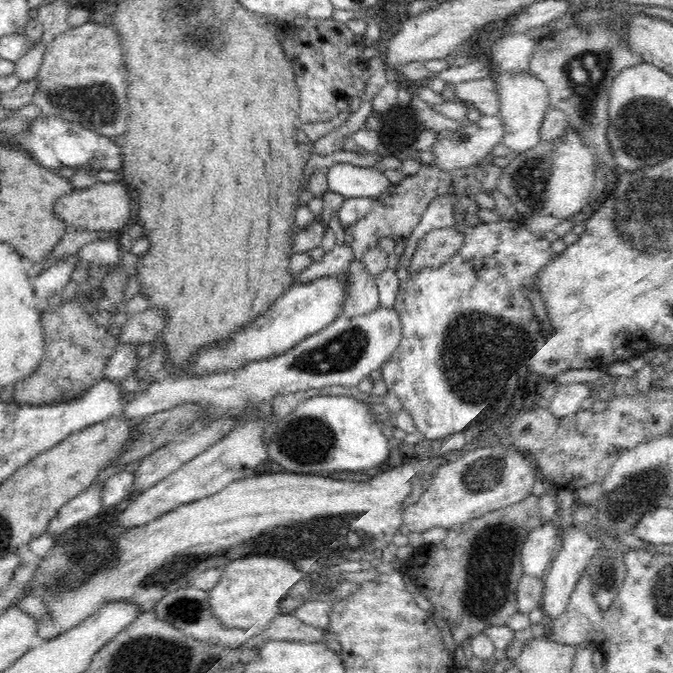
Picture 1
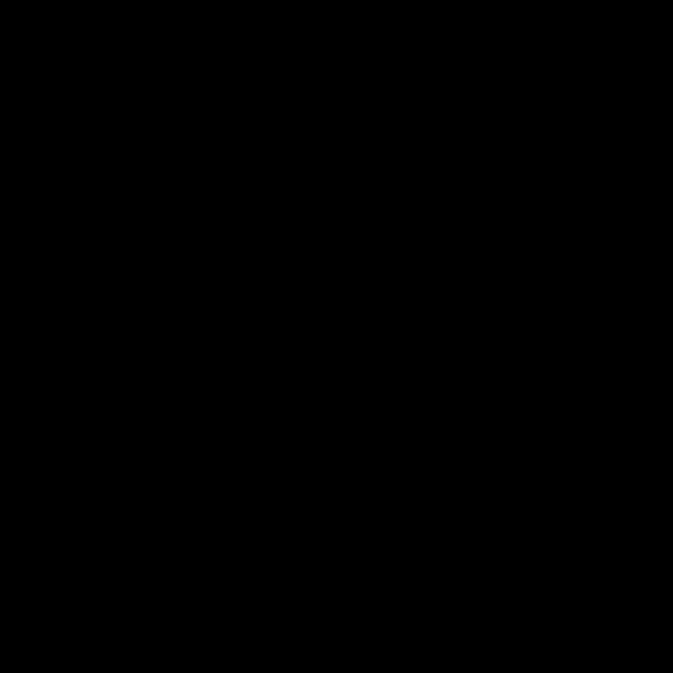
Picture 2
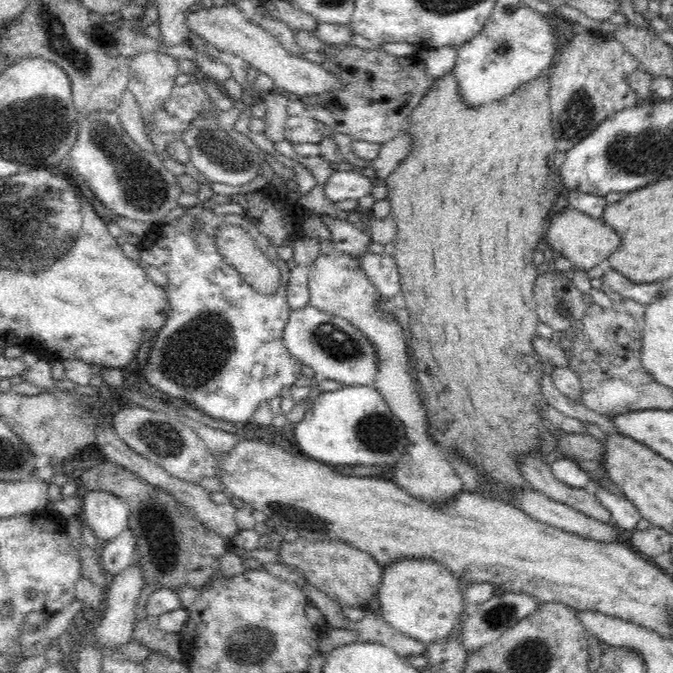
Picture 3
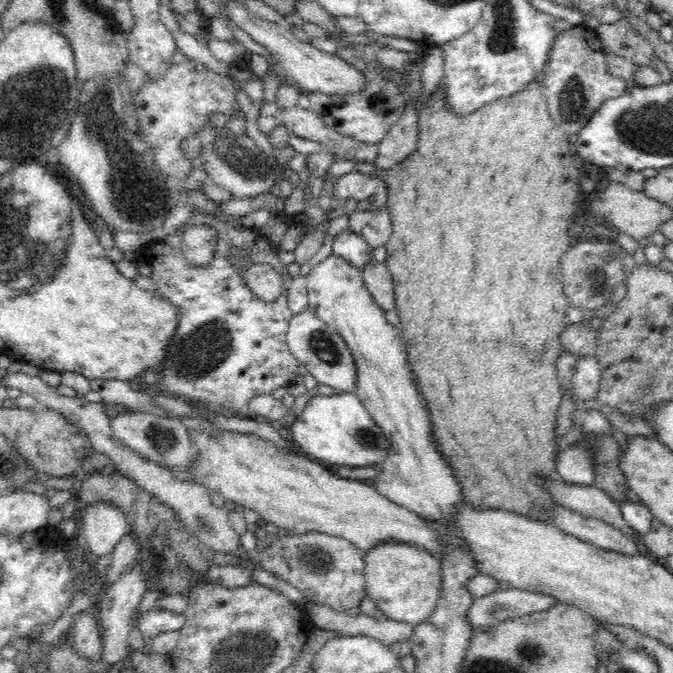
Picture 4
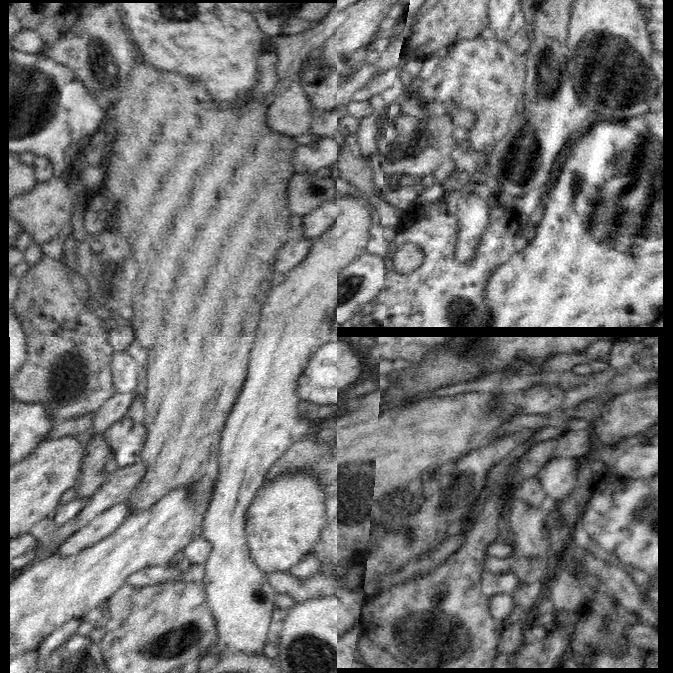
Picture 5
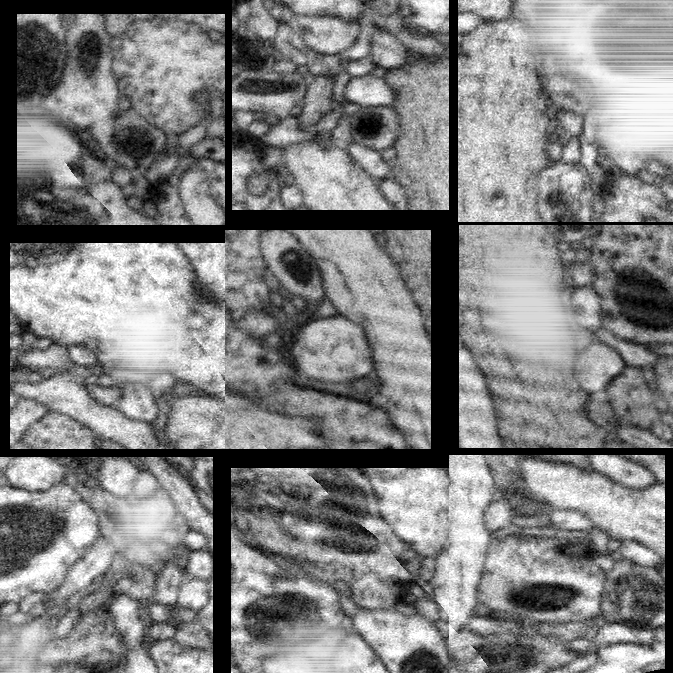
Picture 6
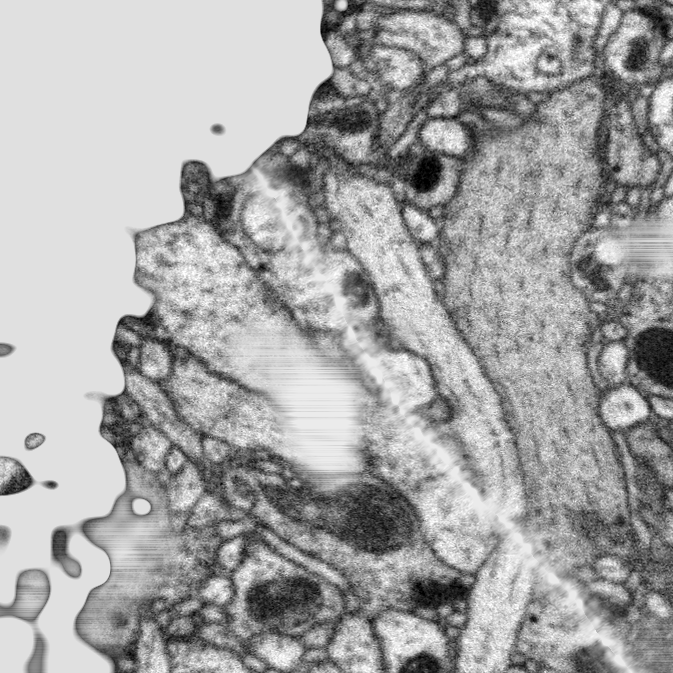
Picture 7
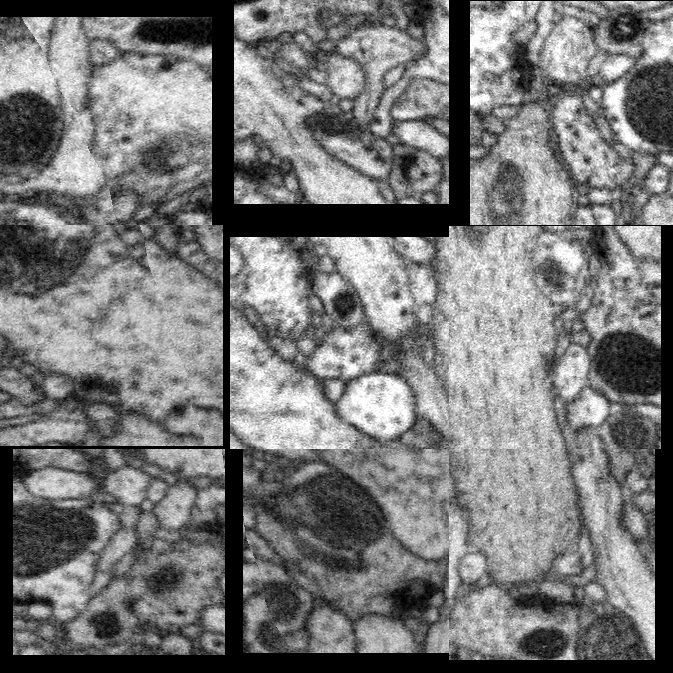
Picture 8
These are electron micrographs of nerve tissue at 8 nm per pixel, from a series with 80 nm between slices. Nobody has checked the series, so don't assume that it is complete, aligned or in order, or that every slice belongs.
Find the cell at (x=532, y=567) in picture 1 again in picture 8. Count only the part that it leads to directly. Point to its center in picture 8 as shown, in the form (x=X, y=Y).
(x=128, y=485)

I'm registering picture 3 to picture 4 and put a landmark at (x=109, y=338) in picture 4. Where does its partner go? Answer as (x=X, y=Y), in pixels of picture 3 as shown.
(x=113, y=322)

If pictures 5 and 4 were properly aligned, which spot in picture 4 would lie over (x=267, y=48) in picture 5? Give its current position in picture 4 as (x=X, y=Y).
(x=430, y=75)

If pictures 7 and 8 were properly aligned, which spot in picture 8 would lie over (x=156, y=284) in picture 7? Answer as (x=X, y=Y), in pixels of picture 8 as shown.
(x=110, y=350)

